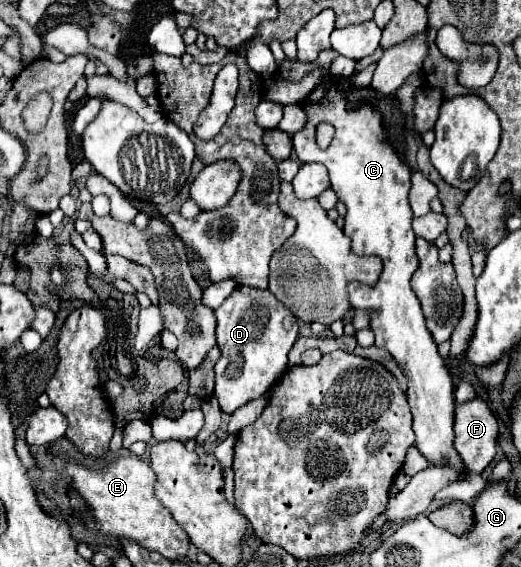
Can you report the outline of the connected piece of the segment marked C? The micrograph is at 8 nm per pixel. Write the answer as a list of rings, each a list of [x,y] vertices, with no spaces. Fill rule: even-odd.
[[[324,49],[320,51],[318,59],[312,63],[300,63],[298,59],[284,59],[274,73],[274,79],[278,81],[292,81],[298,83],[302,81],[306,75],[310,75],[316,69],[324,69],[326,73],[322,75],[322,79],[318,81],[318,85],[306,95],[302,109],[308,117],[306,125],[296,131],[292,135],[292,145],[294,151],[298,155],[298,159],[302,163],[322,163],[326,165],[328,173],[330,173],[330,183],[332,189],[336,191],[338,199],[346,205],[348,213],[346,213],[346,223],[344,223],[344,233],[352,239],[352,253],[354,255],[378,255],[384,261],[384,271],[380,275],[380,281],[374,287],[368,287],[364,283],[352,281],[348,283],[348,303],[352,309],[370,309],[370,329],[376,335],[376,345],[386,349],[388,353],[392,353],[392,357],[396,359],[396,363],[400,365],[402,373],[408,379],[408,403],[412,409],[412,417],[414,417],[414,433],[416,433],[416,449],[426,457],[428,463],[432,465],[450,465],[454,467],[460,475],[466,473],[466,465],[462,463],[460,455],[456,453],[452,439],[454,439],[454,411],[456,411],[456,399],[454,399],[454,379],[450,377],[450,371],[444,363],[444,359],[438,355],[436,343],[432,341],[430,331],[426,329],[424,323],[424,315],[420,309],[420,301],[416,299],[412,287],[410,287],[410,277],[412,273],[418,269],[418,257],[416,257],[416,235],[412,231],[412,209],[408,203],[408,191],[410,191],[410,177],[412,171],[410,167],[402,161],[402,157],[398,155],[398,151],[394,149],[394,145],[388,139],[388,131],[384,127],[384,115],[374,107],[374,105],[360,105],[358,109],[348,109],[348,99],[346,93],[332,81],[330,75],[330,65],[332,61],[338,57],[338,53],[334,49]],[[320,123],[328,123],[334,127],[334,139],[326,149],[320,149],[314,141],[314,133],[316,127]]]

